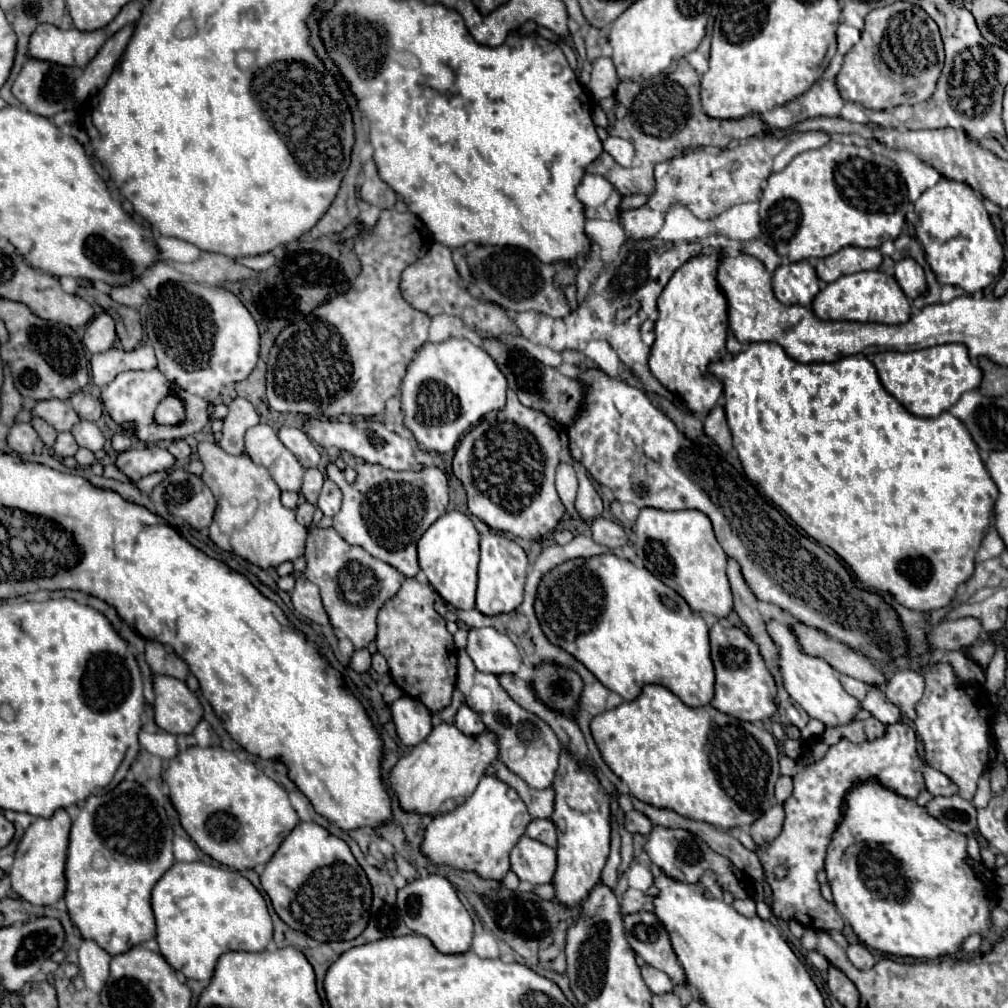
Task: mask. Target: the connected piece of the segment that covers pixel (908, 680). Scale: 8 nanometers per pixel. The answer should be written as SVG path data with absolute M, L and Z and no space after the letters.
M899 671L883 685L883 693L887 703L899 707L903 719L915 721L915 705L923 695L923 687L923 677L917 671Z

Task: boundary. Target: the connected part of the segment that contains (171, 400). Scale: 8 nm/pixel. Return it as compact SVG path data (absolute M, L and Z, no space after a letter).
M167 395L155 409L155 423L179 425L185 421L185 405L177 395Z

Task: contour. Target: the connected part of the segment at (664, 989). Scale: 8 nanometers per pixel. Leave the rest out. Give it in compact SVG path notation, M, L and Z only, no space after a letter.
M645 965L645 967L641 967L641 973L643 973L643 979L645 979L647 987L651 989L651 993L663 995L663 993L669 993L673 989L671 979L663 971L659 971L651 965Z

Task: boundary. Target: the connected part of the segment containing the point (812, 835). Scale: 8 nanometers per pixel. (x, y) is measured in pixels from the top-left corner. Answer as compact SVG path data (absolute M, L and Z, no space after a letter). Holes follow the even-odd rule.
M907 723L887 725L885 735L873 741L851 743L841 739L837 745L829 747L823 759L807 765L795 777L795 791L783 803L785 807L785 823L781 835L767 847L757 849L757 857L763 865L765 879L773 891L773 913L785 921L799 921L805 927L823 929L823 931L843 931L843 919L833 903L823 899L821 887L817 881L819 869L825 865L827 847L831 843L831 835L839 825L839 817L843 811L845 793L863 781L877 779L883 787L889 787L897 795L915 799L923 785L919 779L919 763L923 761L923 749L917 741L915 731ZM777 863L785 863L789 867L789 875L783 881L777 881L773 869Z

